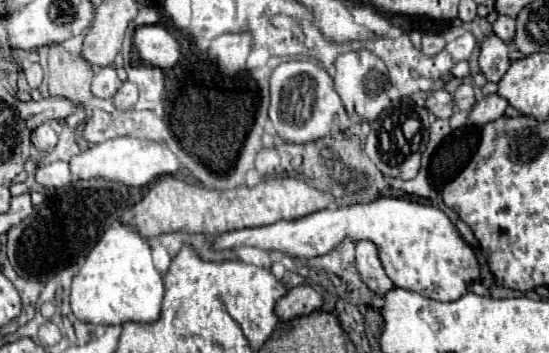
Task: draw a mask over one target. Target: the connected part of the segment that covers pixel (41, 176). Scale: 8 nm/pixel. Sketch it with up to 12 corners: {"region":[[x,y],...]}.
{"region":[[52,162],[36,170],[36,182],[64,188],[72,182],[68,162]]}

